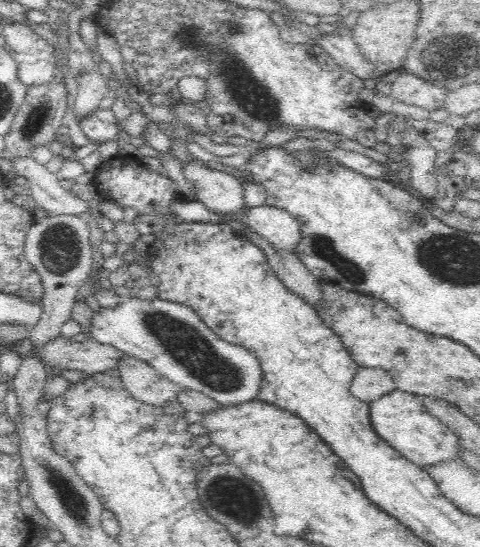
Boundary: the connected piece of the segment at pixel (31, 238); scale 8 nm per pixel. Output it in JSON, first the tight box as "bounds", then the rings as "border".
{"bounds":[23,215,93,348],"border":[[[60,215],[34,220],[26,233],[23,247],[25,257],[43,283],[43,296],[39,299],[41,314],[39,323],[30,329],[28,338],[34,348],[42,348],[49,340],[58,338],[76,303],[76,295],[93,271],[93,252],[90,245],[90,229],[84,217]]]}

